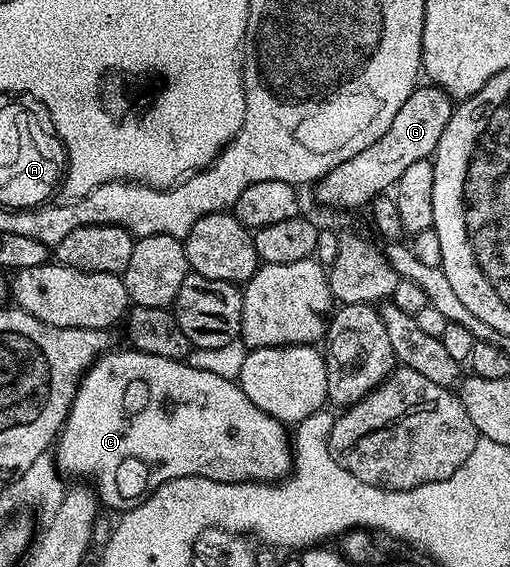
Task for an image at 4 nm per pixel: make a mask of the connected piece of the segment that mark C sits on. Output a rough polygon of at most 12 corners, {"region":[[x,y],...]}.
{"region":[[113,349],[56,442],[101,503],[278,482],[285,423],[231,378]]}

